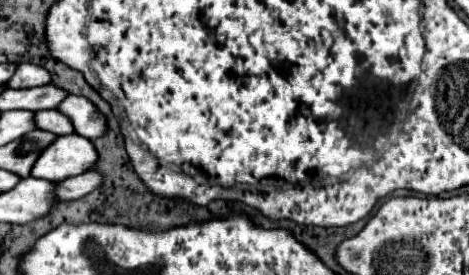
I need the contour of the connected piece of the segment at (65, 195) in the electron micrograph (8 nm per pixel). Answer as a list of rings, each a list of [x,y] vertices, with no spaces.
[[[91,169],[83,175],[61,181],[55,193],[57,193],[59,201],[71,201],[71,199],[81,199],[95,189],[99,189],[99,173],[95,173],[95,169]]]

